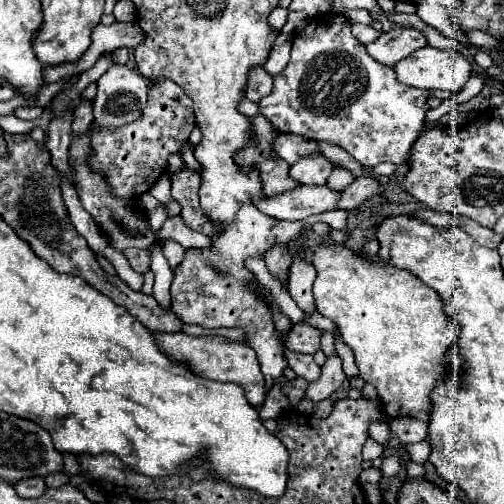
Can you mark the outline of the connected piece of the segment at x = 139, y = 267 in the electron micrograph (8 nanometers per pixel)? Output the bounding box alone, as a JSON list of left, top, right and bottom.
[123,249,149,273]

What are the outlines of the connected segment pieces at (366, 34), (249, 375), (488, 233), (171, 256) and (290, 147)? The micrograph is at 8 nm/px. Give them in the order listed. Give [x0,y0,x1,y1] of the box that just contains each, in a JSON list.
[[351,23,381,45],[155,333,265,409],[459,217,503,249],[159,241,185,269],[273,135,319,165]]

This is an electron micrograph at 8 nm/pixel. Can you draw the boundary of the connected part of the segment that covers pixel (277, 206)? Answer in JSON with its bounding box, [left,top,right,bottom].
[255,187,341,221]

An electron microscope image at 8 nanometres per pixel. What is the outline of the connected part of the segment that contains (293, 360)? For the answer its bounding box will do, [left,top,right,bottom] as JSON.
[285,349,319,381]

